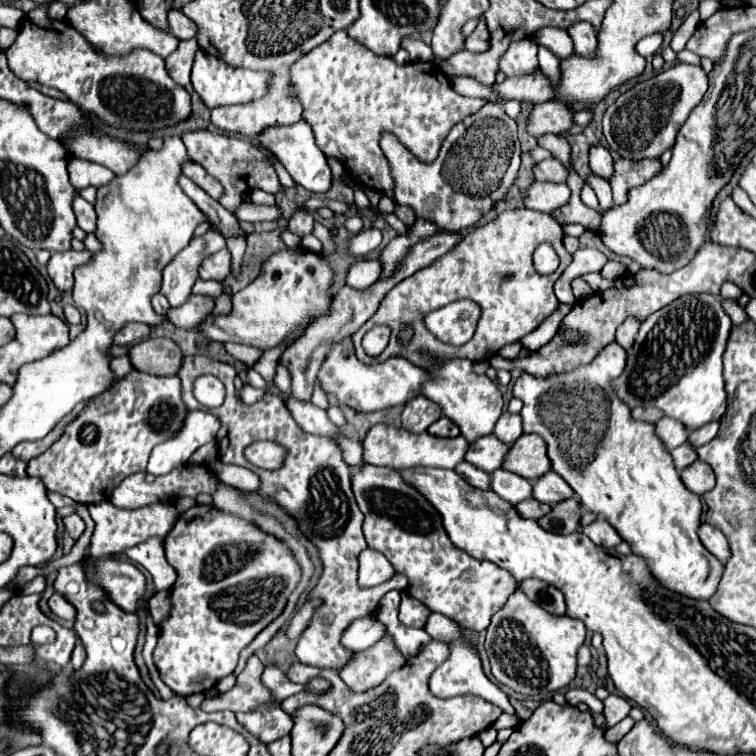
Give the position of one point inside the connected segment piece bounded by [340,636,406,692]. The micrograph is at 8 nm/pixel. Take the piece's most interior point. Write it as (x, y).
(369, 668)

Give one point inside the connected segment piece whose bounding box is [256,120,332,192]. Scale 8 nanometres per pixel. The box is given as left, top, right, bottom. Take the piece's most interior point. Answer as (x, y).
(293, 146)

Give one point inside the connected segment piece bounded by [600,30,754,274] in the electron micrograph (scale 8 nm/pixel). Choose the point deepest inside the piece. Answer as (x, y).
(686, 188)

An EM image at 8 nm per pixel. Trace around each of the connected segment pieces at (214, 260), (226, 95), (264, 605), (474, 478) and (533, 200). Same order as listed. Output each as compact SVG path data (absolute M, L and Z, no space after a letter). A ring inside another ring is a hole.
M218 252L216 256L204 260L204 268L200 268L202 280L224 280L230 274L230 252Z
M196 50L194 64L192 64L192 86L208 108L226 106L226 104L248 104L248 102L260 100L270 88L270 78L272 78L272 74L264 72L264 70L256 72L256 70L232 68L232 66L224 64L222 60L218 60L216 56L206 54L204 50Z
M196 504L182 512L164 540L166 560L176 570L178 580L172 586L170 618L162 624L158 646L154 650L156 666L162 680L180 696L206 692L224 676L234 672L240 652L272 622L276 620L288 596L300 582L300 564L294 560L292 550L276 536L262 532L256 524L238 518L230 512L218 510L214 504Z
M464 462L464 464L458 464L456 466L456 472L460 476L464 476L472 486L476 488L490 488L490 474L486 474L484 470L472 466L470 462Z
M534 180L530 188L524 192L524 206L540 212L554 212L562 208L570 198L570 188L566 184L554 182L538 182Z

